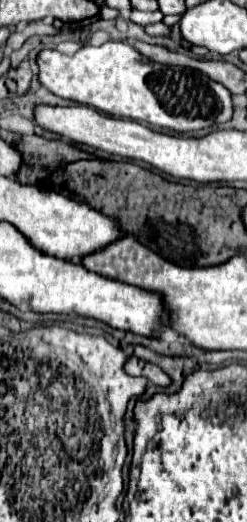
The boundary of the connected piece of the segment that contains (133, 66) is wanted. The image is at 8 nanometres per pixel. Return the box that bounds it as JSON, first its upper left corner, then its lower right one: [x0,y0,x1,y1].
[37,40,231,132]

